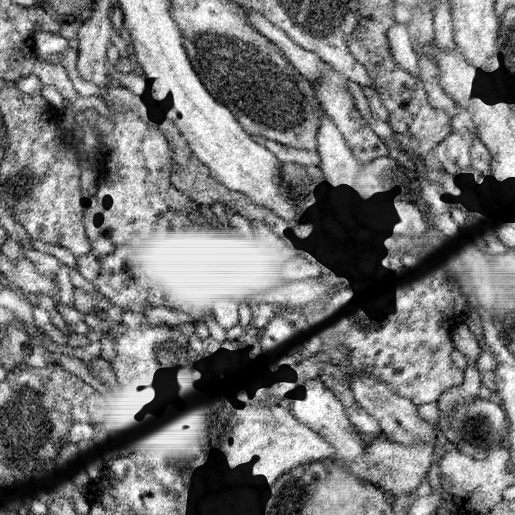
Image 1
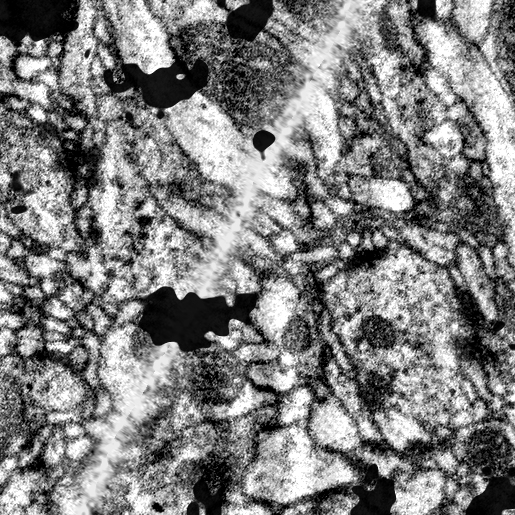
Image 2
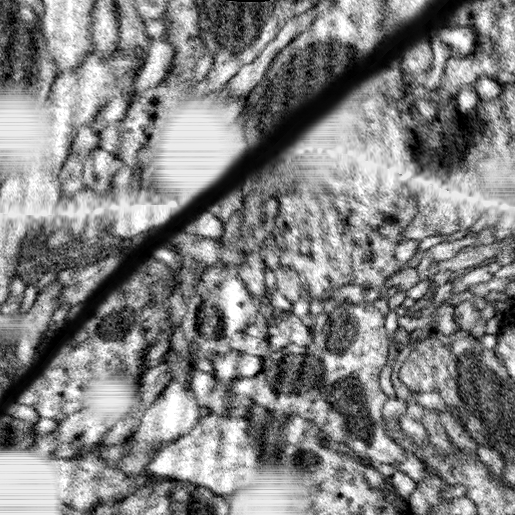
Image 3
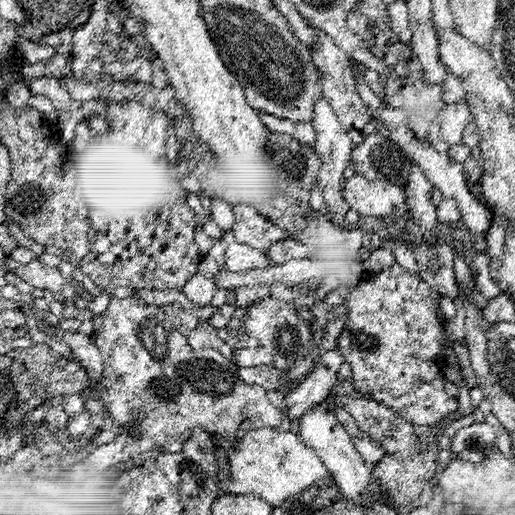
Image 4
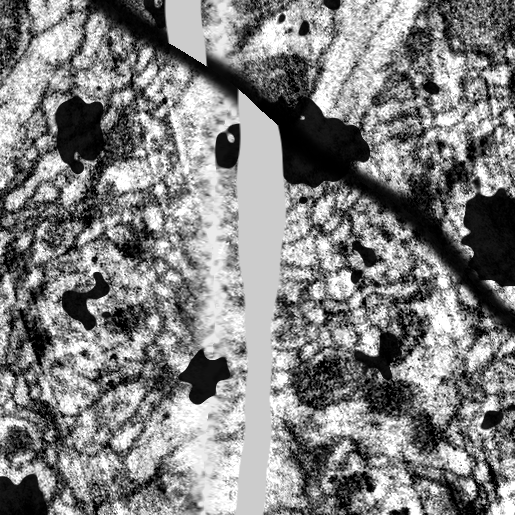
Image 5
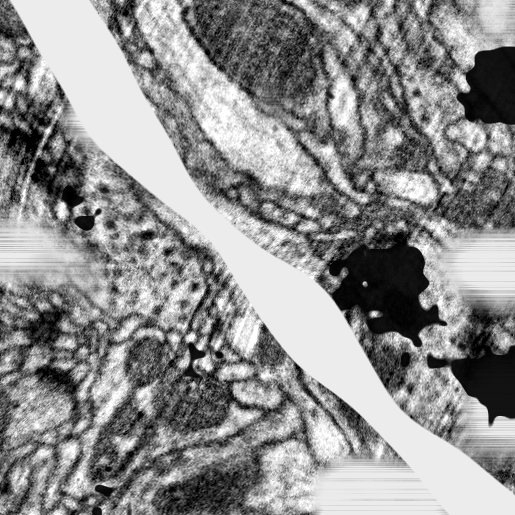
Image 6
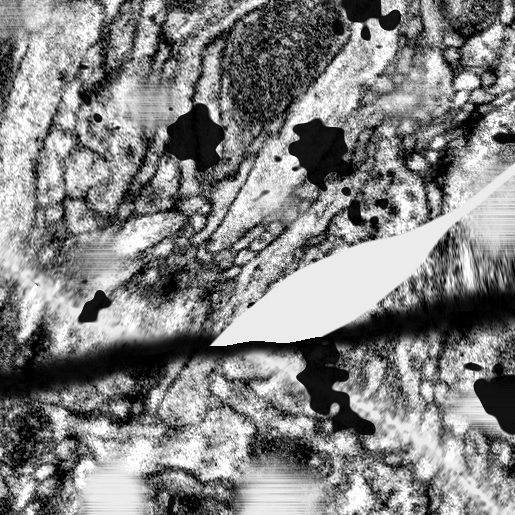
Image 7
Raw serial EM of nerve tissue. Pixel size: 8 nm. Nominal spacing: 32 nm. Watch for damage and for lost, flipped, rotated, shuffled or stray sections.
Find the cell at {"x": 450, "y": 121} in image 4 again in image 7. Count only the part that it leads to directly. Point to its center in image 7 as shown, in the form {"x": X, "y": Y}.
{"x": 85, "y": 169}

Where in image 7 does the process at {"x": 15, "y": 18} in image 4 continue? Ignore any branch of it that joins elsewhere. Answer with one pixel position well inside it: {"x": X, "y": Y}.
{"x": 506, "y": 11}

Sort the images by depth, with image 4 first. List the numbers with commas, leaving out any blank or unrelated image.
4, 5, 1, 3, 2, 6, 7

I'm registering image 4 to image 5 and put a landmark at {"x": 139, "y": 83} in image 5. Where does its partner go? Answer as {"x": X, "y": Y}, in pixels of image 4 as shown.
{"x": 376, "y": 105}

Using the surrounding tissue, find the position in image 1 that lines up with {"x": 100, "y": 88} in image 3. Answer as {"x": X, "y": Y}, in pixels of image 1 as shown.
{"x": 449, "y": 77}

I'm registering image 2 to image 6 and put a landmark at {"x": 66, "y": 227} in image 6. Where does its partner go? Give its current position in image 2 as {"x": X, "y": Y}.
{"x": 77, "y": 214}

